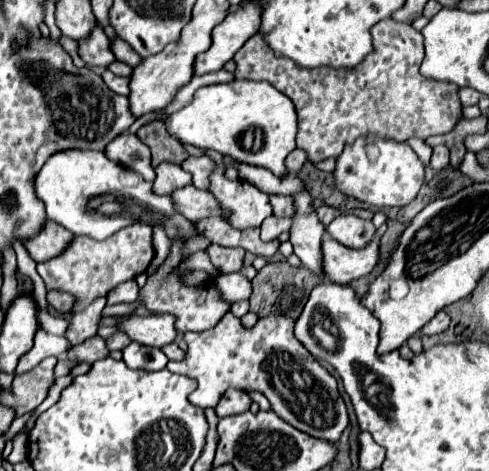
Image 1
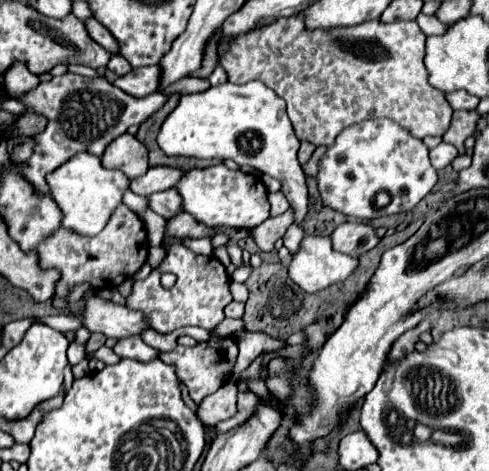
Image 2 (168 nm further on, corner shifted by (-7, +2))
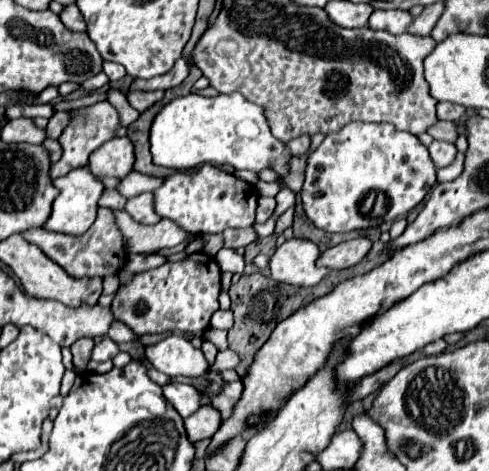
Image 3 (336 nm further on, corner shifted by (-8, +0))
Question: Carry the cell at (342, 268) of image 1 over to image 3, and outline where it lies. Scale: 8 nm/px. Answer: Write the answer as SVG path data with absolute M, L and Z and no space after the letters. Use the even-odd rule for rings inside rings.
M292 238L276 248L268 268L276 282L292 286L314 286L330 272L316 266L316 256L320 256L320 250L314 242Z

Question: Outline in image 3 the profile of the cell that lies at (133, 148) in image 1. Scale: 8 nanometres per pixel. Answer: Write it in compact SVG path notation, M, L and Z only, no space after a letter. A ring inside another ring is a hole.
M112 138L90 154L90 172L96 176L124 178L132 172L132 142L128 138Z

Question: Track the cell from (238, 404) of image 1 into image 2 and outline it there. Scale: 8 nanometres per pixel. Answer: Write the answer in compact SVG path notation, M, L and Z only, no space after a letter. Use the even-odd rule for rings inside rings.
M229 380L227 384L223 384L223 388L219 388L219 392L207 396L201 404L199 404L199 420L203 420L209 426L215 426L221 420L227 420L231 416L235 416L237 412L237 382Z

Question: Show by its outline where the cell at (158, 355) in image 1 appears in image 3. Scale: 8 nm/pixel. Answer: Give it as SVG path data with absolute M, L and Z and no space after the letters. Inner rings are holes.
M104 336L104 338L102 338L102 342L98 342L98 344L92 348L92 356L90 356L90 360L96 360L96 362L112 360L118 352L120 352L120 350L118 350L118 344Z

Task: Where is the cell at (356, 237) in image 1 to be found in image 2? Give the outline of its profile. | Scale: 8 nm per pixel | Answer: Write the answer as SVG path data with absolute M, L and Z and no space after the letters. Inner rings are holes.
M343 222L341 226L335 228L335 232L331 234L331 240L335 250L355 258L363 256L379 242L373 226L359 224L359 222Z

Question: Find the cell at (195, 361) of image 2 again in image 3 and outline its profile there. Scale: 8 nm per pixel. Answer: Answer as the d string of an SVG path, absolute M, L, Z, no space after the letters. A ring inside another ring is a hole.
M168 384L162 386L162 390L168 404L172 404L182 418L188 418L200 408L200 392L190 384Z

